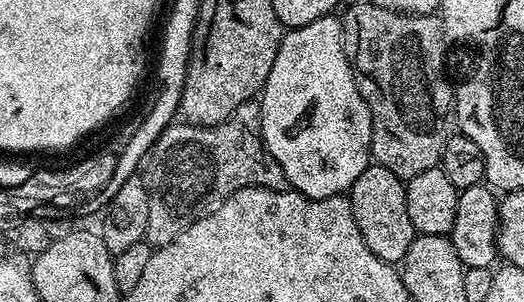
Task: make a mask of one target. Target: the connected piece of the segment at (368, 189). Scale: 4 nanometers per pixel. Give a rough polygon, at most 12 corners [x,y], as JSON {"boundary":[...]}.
{"boundary":[[370,163],[347,190],[369,250],[400,263],[415,236],[405,181]]}

